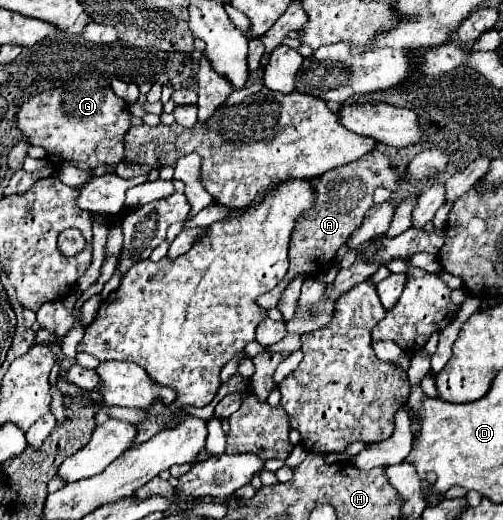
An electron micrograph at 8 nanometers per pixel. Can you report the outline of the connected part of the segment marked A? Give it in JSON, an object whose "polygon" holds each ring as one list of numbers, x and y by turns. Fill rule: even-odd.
{"polygon":[[380,151,368,153,348,165,330,169,322,177,312,179,312,187,316,189,316,201,306,213,302,213,302,217,298,217,298,223,294,227,292,241,290,241,290,269,286,277,270,293,264,293,262,297,256,299,258,305,262,309,276,307,280,293,296,277,296,273,318,273,320,275,324,269,328,269,340,245,344,245,348,237,362,225,366,211,372,207,374,189,384,187,390,191,398,191,402,181,404,181,402,173,396,167,392,167,388,157]]}

